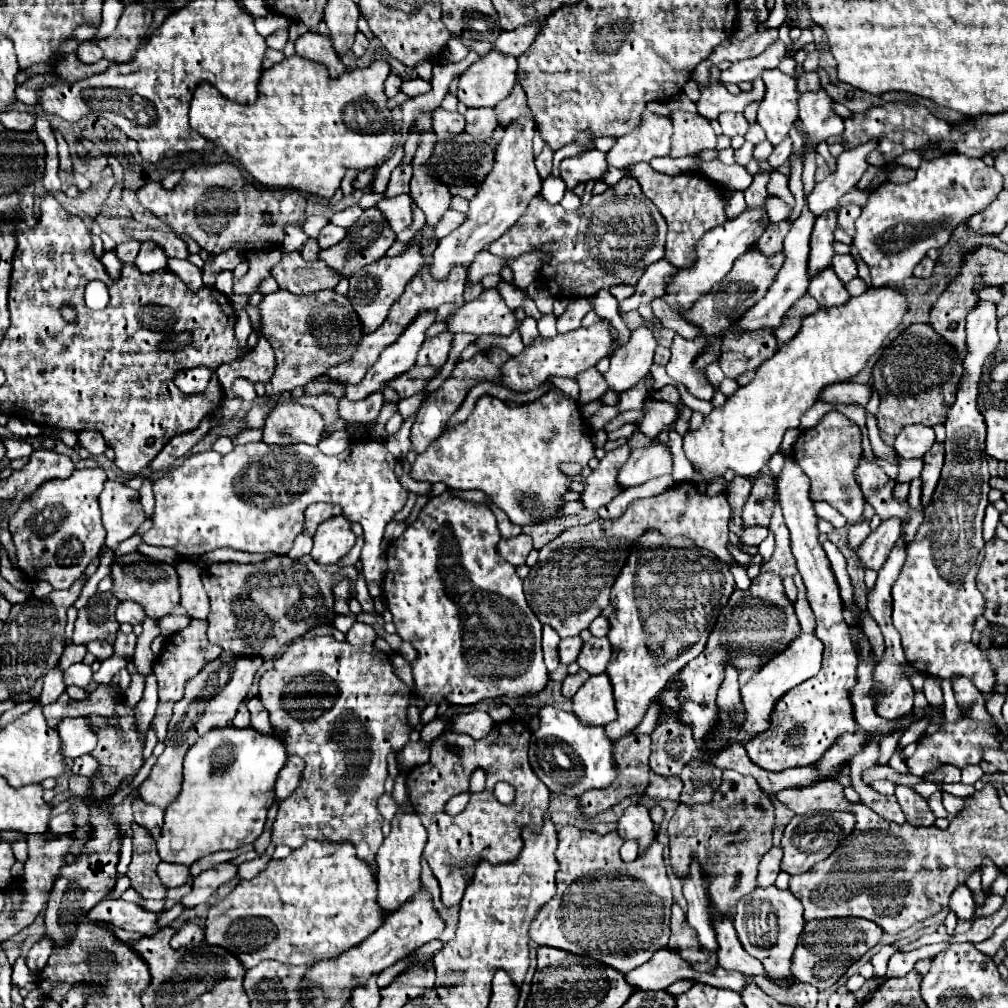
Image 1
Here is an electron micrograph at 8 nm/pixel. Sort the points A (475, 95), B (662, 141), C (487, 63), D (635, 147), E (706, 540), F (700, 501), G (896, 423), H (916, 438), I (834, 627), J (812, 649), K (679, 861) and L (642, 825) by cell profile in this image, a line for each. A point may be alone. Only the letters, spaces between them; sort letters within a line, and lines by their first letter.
A C
B D
E F
G
H
I
J
K
L

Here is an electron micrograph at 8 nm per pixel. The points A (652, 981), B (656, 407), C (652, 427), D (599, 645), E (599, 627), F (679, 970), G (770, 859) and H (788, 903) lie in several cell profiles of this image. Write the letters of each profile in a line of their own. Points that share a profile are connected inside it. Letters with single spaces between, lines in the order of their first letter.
A F
B C
D
E
G
H

